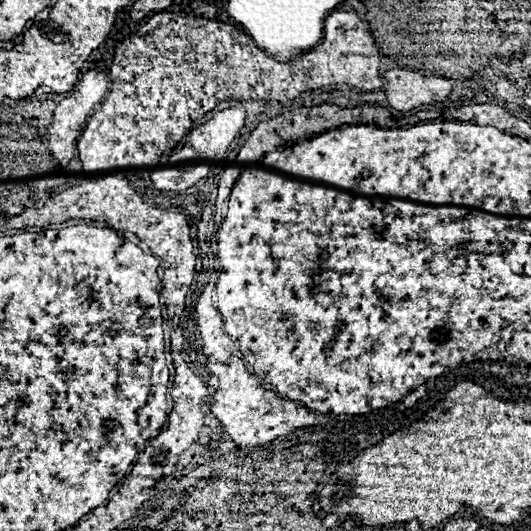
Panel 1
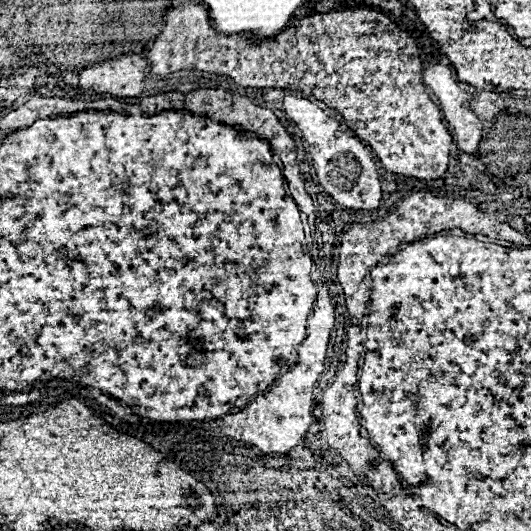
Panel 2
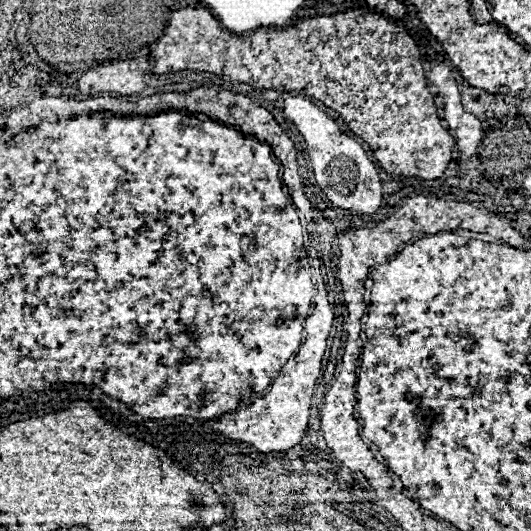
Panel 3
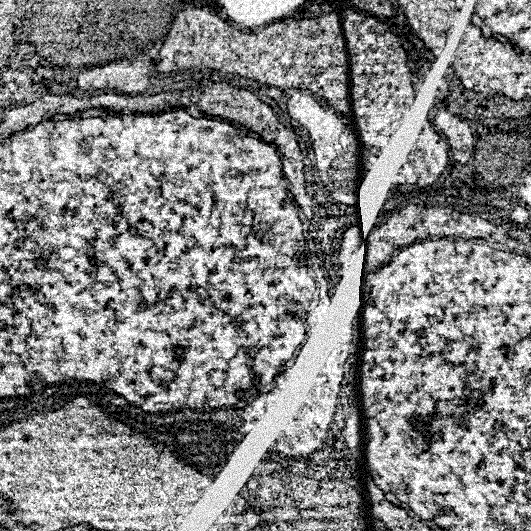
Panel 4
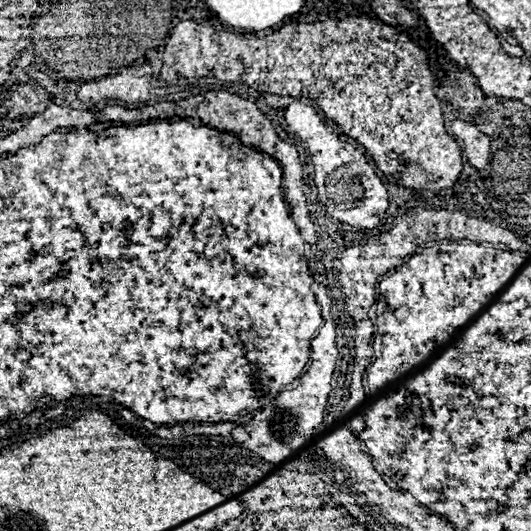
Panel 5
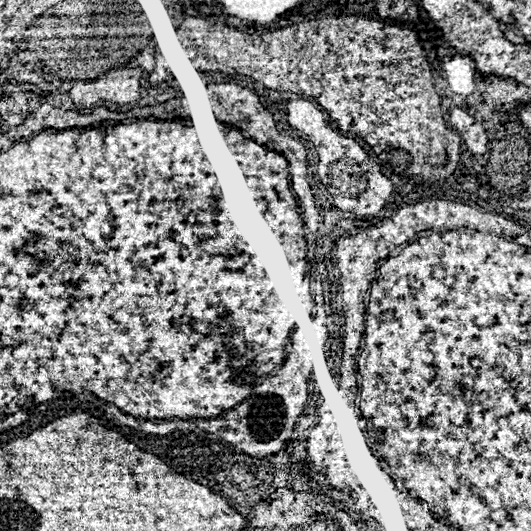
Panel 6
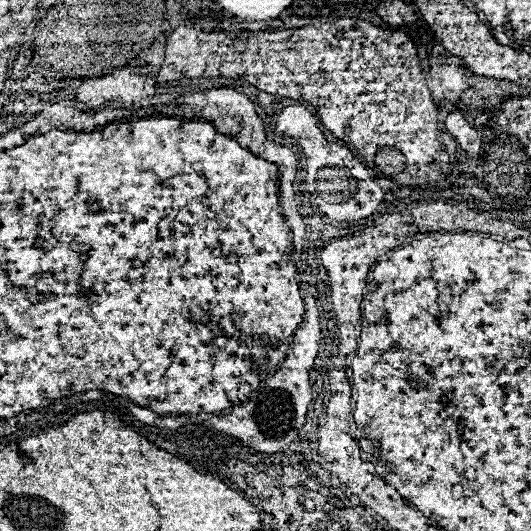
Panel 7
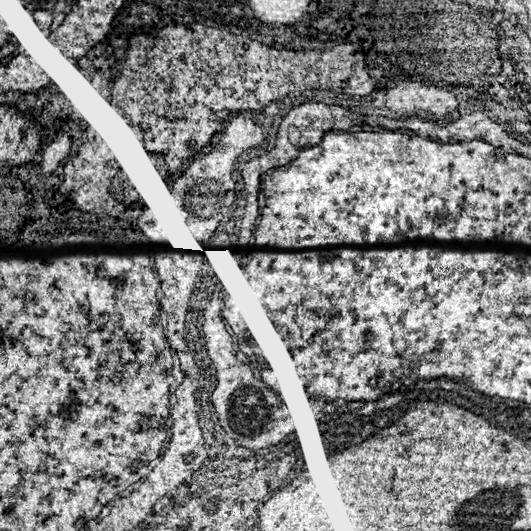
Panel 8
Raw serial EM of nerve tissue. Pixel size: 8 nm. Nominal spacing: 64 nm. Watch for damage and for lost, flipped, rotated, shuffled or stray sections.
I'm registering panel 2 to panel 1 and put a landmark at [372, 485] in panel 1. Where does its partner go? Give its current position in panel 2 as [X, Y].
[158, 491]

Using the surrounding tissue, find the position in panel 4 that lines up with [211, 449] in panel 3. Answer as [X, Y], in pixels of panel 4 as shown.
[215, 443]

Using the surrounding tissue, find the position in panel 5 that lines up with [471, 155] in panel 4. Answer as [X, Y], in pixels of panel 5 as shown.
[486, 161]

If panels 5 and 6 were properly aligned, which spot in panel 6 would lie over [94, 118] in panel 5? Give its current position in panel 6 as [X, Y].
[83, 116]

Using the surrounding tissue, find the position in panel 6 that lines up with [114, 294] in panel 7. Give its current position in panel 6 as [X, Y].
[100, 300]

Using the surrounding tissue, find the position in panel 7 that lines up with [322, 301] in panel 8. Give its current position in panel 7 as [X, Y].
[217, 315]

